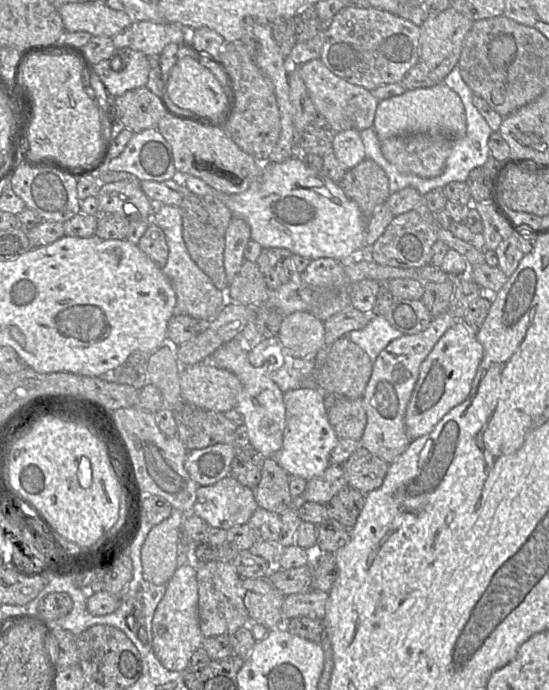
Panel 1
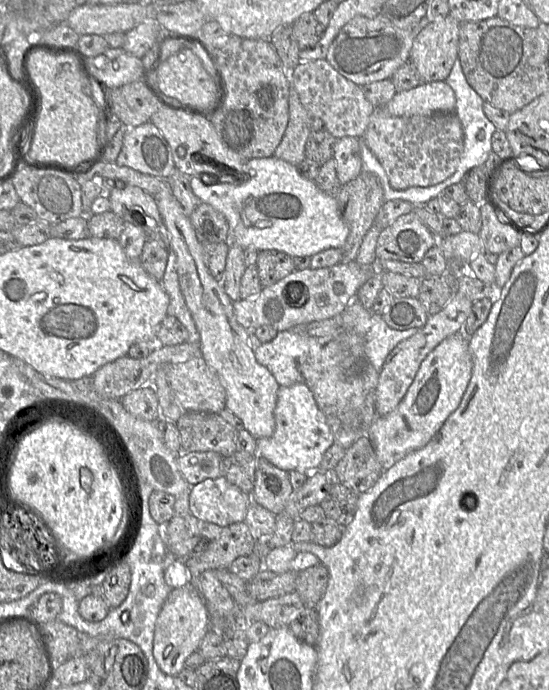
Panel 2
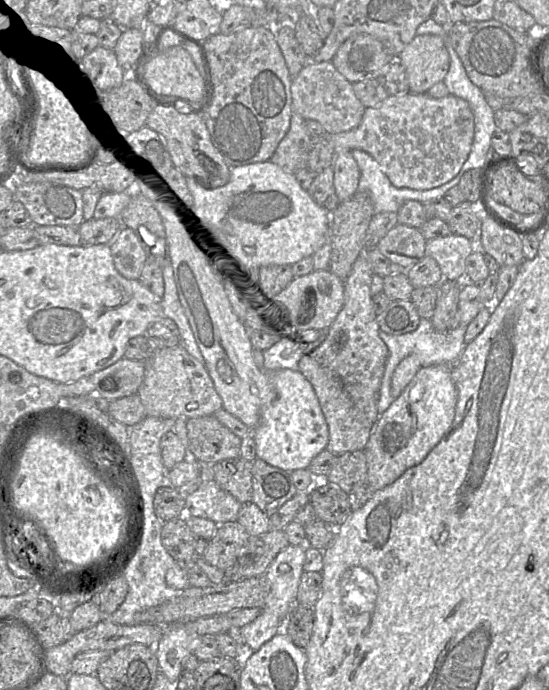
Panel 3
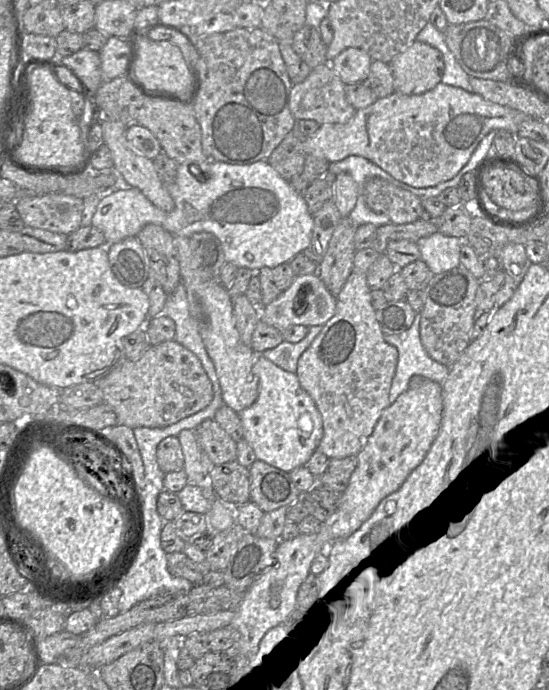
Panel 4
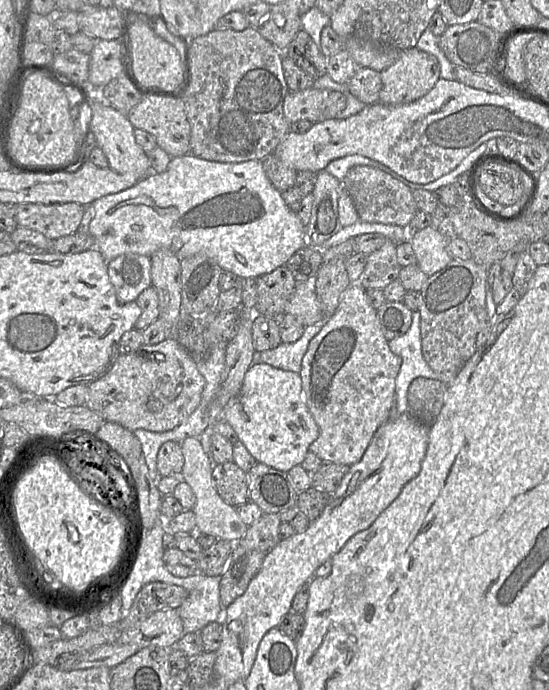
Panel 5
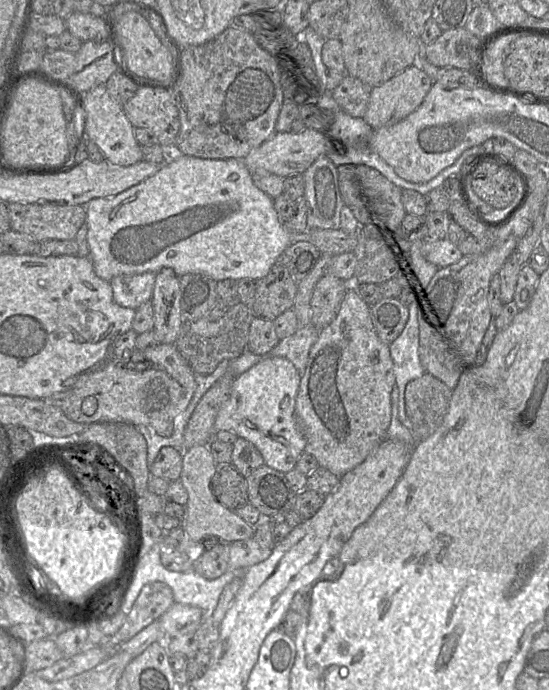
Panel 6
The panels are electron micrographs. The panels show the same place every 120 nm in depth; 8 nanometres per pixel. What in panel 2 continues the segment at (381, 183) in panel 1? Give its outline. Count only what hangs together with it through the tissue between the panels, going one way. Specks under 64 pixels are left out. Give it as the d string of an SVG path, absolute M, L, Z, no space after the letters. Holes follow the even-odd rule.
M361 171L355 179L341 186L336 199L342 219L349 228L341 248L340 263L348 263L356 259L364 236L384 204L384 191L375 173Z

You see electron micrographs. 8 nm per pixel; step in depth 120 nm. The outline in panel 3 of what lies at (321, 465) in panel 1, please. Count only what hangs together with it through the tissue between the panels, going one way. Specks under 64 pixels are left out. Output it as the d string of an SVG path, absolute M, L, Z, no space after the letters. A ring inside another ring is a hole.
M297 370L266 371L276 397L261 411L258 425L251 430L256 457L267 464L293 472L308 469L311 461L326 449L329 430L311 383Z

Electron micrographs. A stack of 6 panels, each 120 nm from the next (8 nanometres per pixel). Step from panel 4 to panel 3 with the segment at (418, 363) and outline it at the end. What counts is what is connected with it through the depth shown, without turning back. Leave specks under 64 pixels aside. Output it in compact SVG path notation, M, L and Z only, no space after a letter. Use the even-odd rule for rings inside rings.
M421 317L418 328L412 332L401 335L392 335L380 329L379 336L388 347L389 355L380 388L380 397L378 401L379 414L381 415L384 413L395 400L391 390L392 376L397 365L405 357L415 354L419 358L422 367L431 365L448 365L452 370L454 365L461 357L465 346L467 345L465 342L466 329L467 326L458 326L455 329L451 329L446 332L440 332L434 329L430 319Z

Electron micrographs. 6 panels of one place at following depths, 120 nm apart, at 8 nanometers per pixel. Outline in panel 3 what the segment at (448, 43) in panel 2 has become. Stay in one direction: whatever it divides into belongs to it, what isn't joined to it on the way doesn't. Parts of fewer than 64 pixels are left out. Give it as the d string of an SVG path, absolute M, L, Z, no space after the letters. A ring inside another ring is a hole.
M416 35L395 60L405 69L409 92L424 94L443 81L449 70L446 36Z

